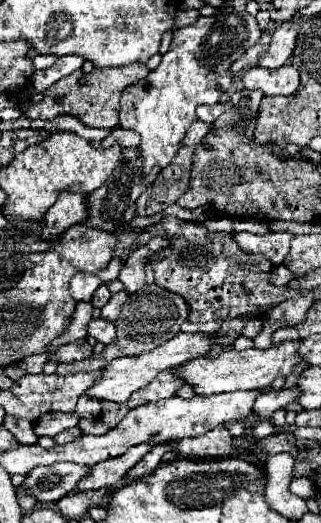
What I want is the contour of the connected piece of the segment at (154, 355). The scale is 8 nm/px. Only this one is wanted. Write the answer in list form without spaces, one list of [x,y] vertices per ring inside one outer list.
[[[178,333],[174,339],[170,339],[168,343],[156,347],[154,351],[146,351],[134,357],[122,357],[122,359],[114,359],[112,363],[108,363],[102,371],[102,379],[98,379],[98,383],[94,383],[94,387],[90,387],[90,391],[86,391],[88,397],[98,399],[98,401],[114,401],[114,403],[124,403],[134,391],[146,387],[160,371],[164,369],[172,369],[178,367],[190,359],[202,357],[206,355],[212,347],[216,345],[212,335],[206,333]]]

